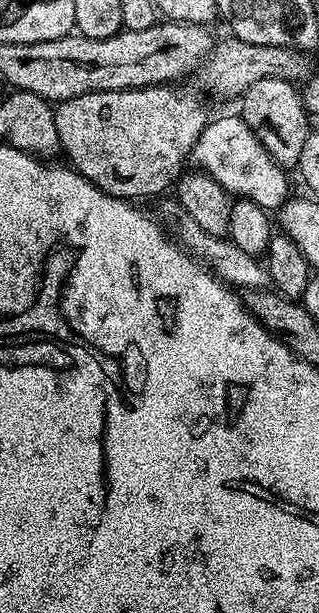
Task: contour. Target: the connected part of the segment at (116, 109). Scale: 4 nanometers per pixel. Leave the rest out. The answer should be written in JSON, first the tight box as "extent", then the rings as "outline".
{"extent":[53,86,210,202],"outline":[[[157,86],[154,88],[129,88],[127,92],[87,92],[86,94],[82,94],[78,98],[70,98],[69,100],[61,100],[59,103],[53,107],[53,114],[54,114],[54,123],[55,123],[55,129],[58,130],[58,138],[60,139],[60,146],[63,152],[63,155],[66,156],[68,155],[68,160],[67,163],[71,165],[71,167],[75,168],[76,171],[80,172],[84,177],[90,181],[91,184],[94,186],[98,186],[105,192],[106,194],[110,194],[111,196],[117,196],[118,199],[120,200],[126,200],[129,202],[136,202],[139,201],[139,196],[156,196],[159,197],[161,194],[159,192],[164,192],[173,187],[175,185],[176,181],[180,179],[182,173],[185,171],[186,165],[184,165],[184,160],[185,164],[186,161],[191,157],[192,155],[192,148],[196,145],[198,142],[198,138],[202,134],[203,130],[205,127],[208,125],[208,121],[210,119],[210,113],[208,113],[208,108],[206,105],[203,104],[202,101],[199,100],[198,97],[195,96],[194,93],[192,92],[187,92],[186,89],[184,88],[178,88],[182,86]]]}

